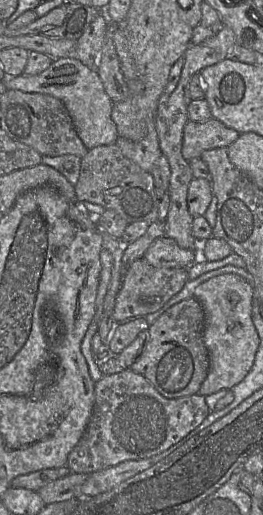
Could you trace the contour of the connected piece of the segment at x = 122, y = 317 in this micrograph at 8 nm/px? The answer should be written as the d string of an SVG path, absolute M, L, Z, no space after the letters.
M144 257L135 260L124 272L117 293L112 318L123 323L158 311L174 295L179 293L189 280L187 268L157 268Z

